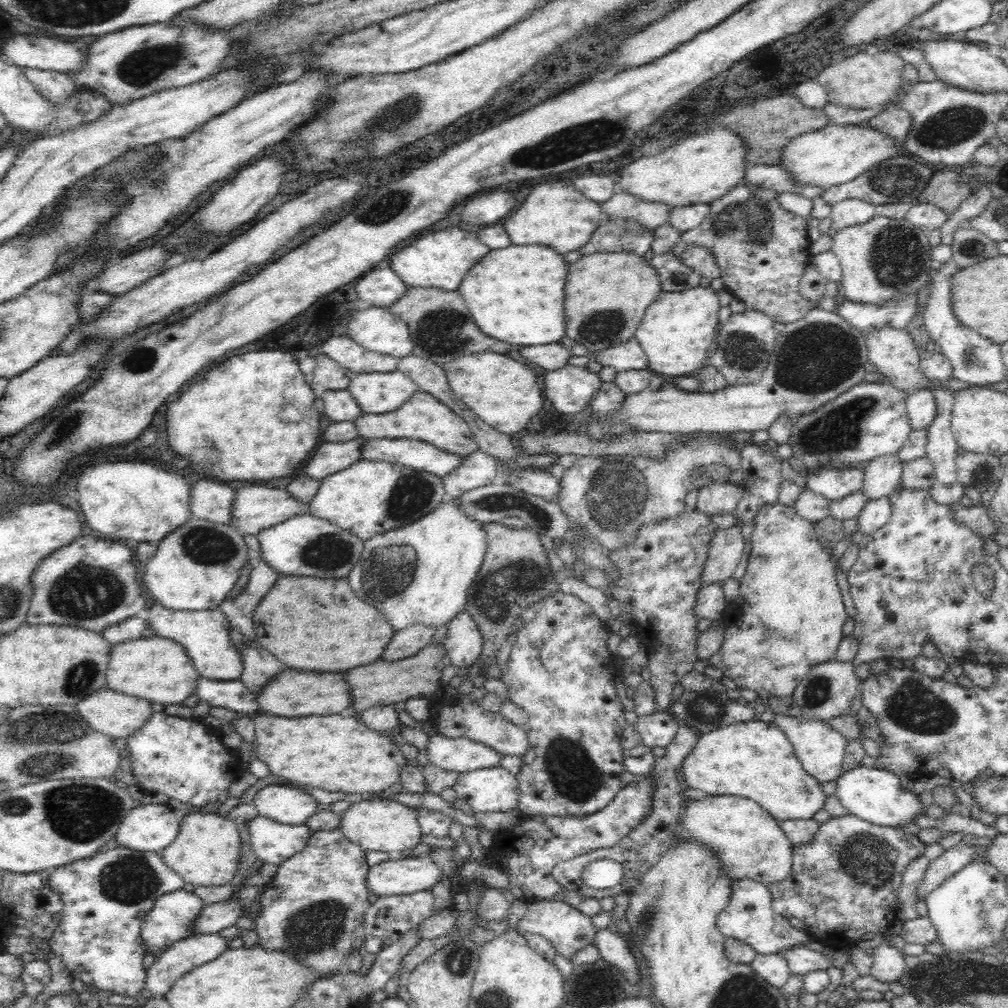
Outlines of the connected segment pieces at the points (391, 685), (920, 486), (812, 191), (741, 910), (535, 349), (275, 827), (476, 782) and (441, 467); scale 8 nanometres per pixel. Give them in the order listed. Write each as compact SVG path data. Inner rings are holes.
M428 643L424 648L421 648L416 654L401 658L395 661L374 661L360 668L352 668L344 674L344 678L348 680L350 686L350 706L344 708L343 715L357 716L364 712L367 708L372 708L378 705L396 705L400 701L405 701L406 698L426 697L435 694L437 688L441 685L438 682L442 668L447 664L446 649L444 643L433 644Z
M924 455L903 464L901 489L929 491L938 482L934 465Z
M771 164L747 165L740 184L752 185L758 189L772 189L776 192L794 192L808 199L820 196L825 191L820 187L794 183L780 165Z
M744 877L730 882L730 900L716 918L716 927L725 938L733 938L750 945L757 953L774 954L788 946L804 944L813 940L806 929L792 927L786 917L772 909L772 897L768 887L754 879Z
M557 342L535 346L518 346L517 350L518 354L526 360L526 364L532 364L544 371L562 368L571 356L570 348Z
M260 814L246 825L252 854L268 864L280 864L302 850L313 832L306 825L282 824Z
M500 766L459 773L453 788L458 798L466 800L473 810L506 812L518 806L517 778Z
M365 439L360 446L360 459L410 467L440 478L462 462L462 457L416 439Z

